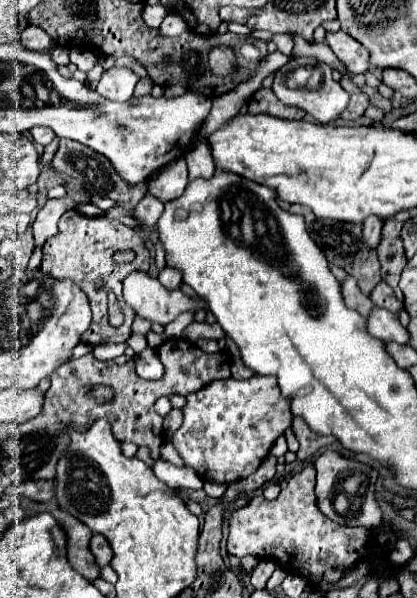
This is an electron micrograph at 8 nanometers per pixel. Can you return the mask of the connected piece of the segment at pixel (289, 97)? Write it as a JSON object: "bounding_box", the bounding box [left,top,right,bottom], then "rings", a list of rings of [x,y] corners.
{"bounding_box":[273,64,349,124],"rings":[[[319,64],[325,70],[325,80],[317,90],[307,90],[307,88],[287,88],[287,68],[279,70],[273,82],[273,92],[275,96],[289,106],[297,106],[311,114],[319,124],[329,124],[337,120],[343,114],[343,108],[347,108],[349,94],[341,88],[339,82],[331,78],[331,68],[325,64]]]}

